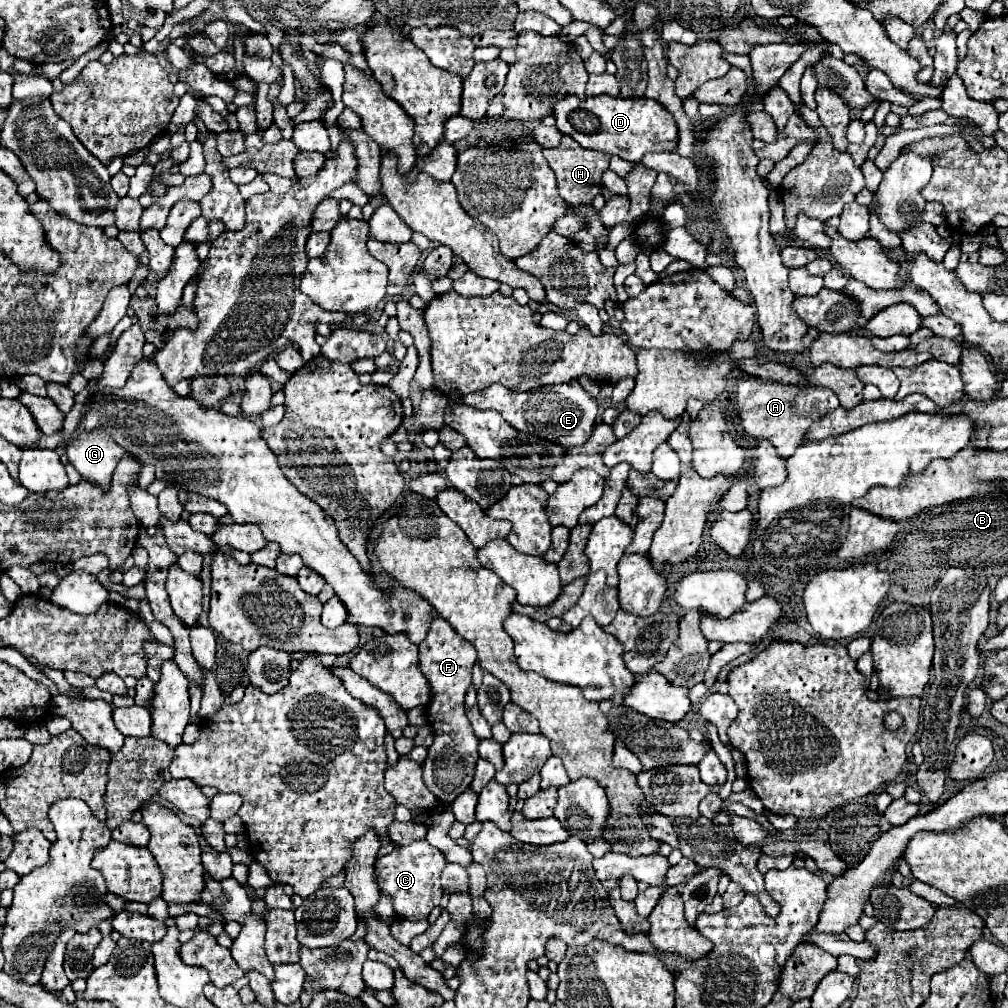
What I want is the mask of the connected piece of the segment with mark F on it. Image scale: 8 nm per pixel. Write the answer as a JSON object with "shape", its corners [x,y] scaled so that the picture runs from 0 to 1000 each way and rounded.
{"shape":[[[438,612],[429,616],[425,632],[415,640],[417,644],[417,664],[425,670],[429,678],[431,693],[425,699],[425,717],[431,723],[431,737],[425,743],[425,753],[421,755],[421,777],[438,795],[448,797],[456,787],[460,787],[470,771],[474,755],[474,737],[464,711],[460,707],[460,689],[468,680],[468,662],[472,658],[472,644],[468,638],[460,636]]]}

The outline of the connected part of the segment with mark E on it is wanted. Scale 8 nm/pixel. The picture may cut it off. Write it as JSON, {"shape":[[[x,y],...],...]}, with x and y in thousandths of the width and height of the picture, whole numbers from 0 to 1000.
{"shape":[[[573,378],[558,380],[558,382],[544,382],[524,390],[508,390],[500,382],[492,380],[482,384],[480,388],[466,390],[458,396],[462,402],[472,402],[474,406],[490,406],[494,408],[510,426],[534,432],[546,439],[558,443],[579,441],[583,438],[593,412],[593,402],[587,392],[583,392]]]}

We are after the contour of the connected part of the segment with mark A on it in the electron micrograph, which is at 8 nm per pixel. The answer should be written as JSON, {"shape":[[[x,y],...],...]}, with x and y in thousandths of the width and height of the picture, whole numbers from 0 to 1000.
{"shape":[[[730,368],[730,408],[734,418],[732,426],[736,426],[738,432],[746,436],[764,438],[770,443],[770,451],[776,455],[786,453],[788,443],[798,439],[802,424],[831,402],[831,394],[819,384],[776,382]]]}

